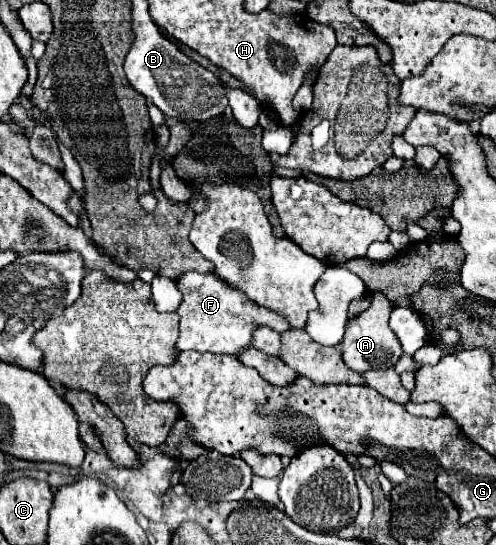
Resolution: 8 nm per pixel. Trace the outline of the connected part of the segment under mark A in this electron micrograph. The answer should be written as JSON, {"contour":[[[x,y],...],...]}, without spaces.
{"contour":[[[376,294],[372,298],[372,306],[346,324],[346,334],[340,344],[340,350],[342,350],[344,362],[348,368],[364,374],[368,370],[392,368],[398,362],[398,358],[402,356],[402,346],[398,342],[396,334],[388,326],[390,312],[392,312],[392,304],[382,294]]]}

